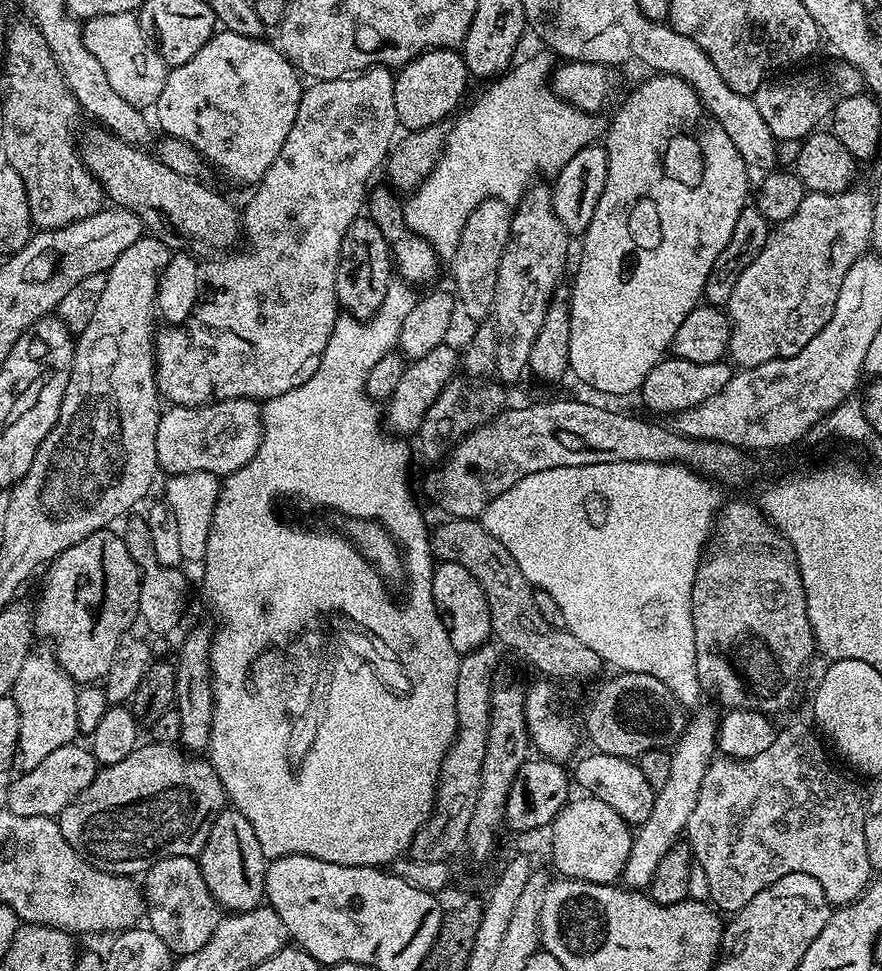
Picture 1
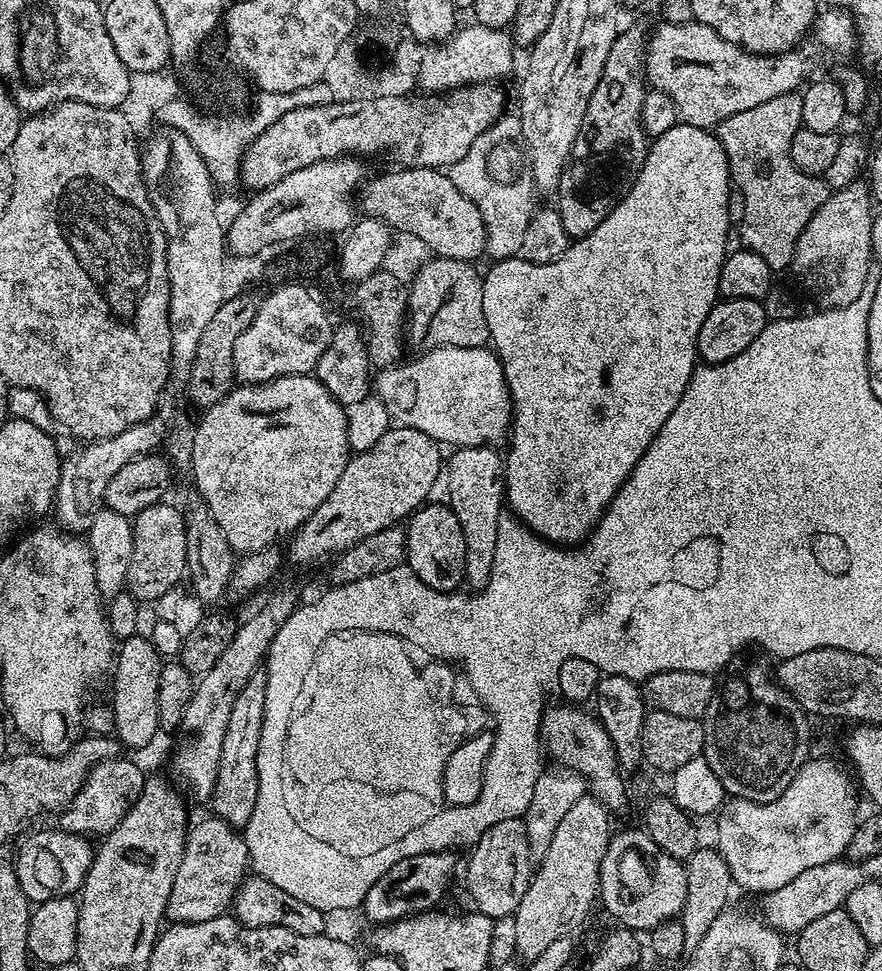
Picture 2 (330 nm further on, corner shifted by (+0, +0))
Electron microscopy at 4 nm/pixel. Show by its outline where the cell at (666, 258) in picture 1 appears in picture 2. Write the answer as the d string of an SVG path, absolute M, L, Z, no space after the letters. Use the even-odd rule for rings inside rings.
M681 122L649 143L648 157L638 178L632 183L632 189L620 199L618 206L614 206L612 213L589 236L573 239L567 250L554 262L531 264L519 258L498 260L491 265L493 268L488 273L483 273L482 310L488 327L488 339L500 360L508 393L514 405L510 429L512 449L509 450L508 456L506 452L506 467L502 472L506 504L511 515L518 518L529 532L548 541L549 544L576 546L595 532L604 512L612 504L622 485L630 478L634 466L638 466L638 462L646 454L650 442L654 442L658 430L662 430L666 418L674 414L674 406L678 406L686 386L692 381L692 373L698 367L698 330L702 330L702 322L706 322L710 310L718 303L718 274L730 248L729 191L728 159L715 131L695 128Z

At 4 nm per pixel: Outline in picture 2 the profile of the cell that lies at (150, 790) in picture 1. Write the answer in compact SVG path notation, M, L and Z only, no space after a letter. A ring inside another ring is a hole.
M53 830L25 835L15 849L18 886L29 902L52 900L55 896L75 897L84 887L84 875L90 870L94 844L87 836ZM25 839L25 840L24 840ZM24 840L24 841L23 841Z

